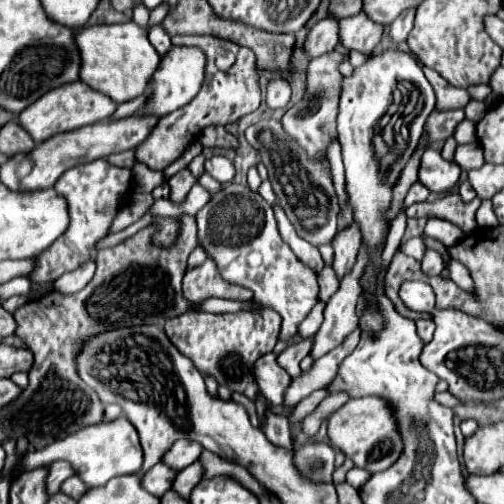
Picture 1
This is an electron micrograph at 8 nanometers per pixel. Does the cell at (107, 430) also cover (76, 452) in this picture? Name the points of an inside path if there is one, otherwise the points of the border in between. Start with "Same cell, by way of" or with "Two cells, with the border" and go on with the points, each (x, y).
Same cell, by way of (91, 441)

